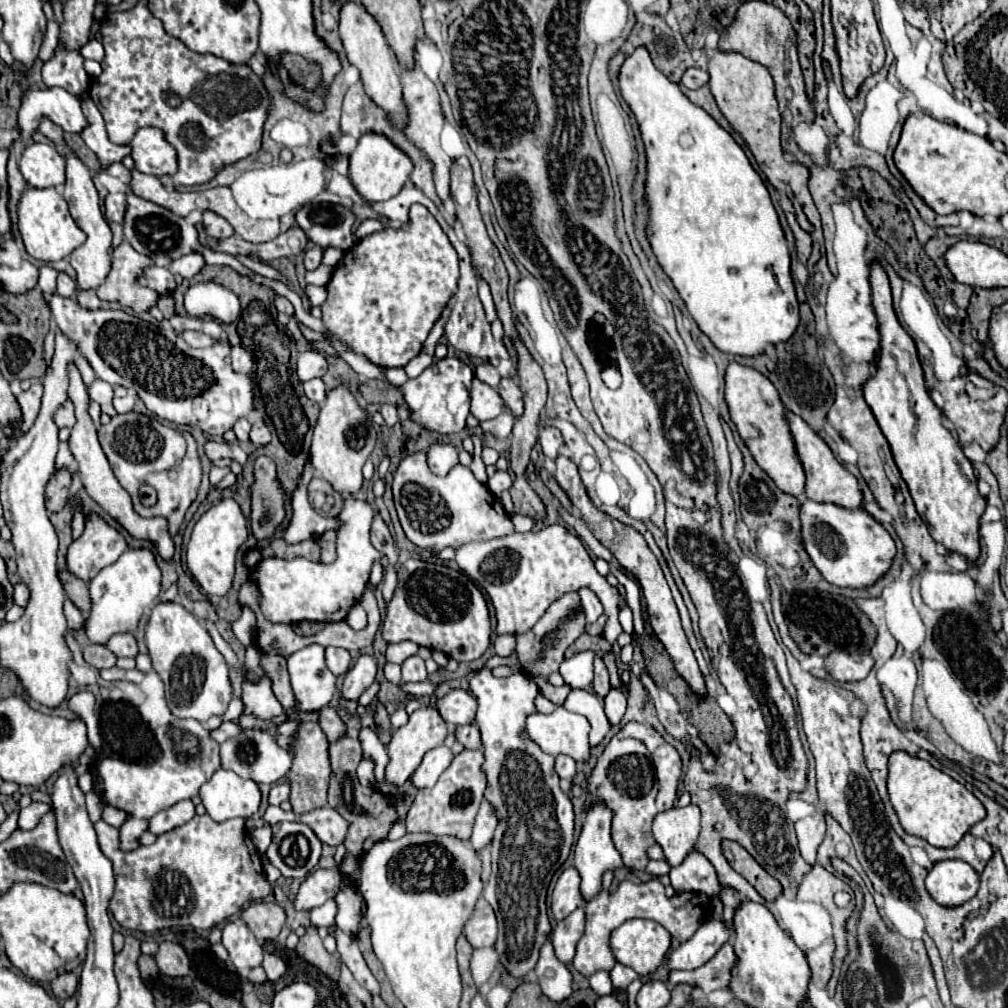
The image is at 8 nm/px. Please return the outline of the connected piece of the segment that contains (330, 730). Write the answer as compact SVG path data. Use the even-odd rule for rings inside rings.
M325 705L325 707L317 709L315 713L319 715L317 721L319 721L319 725L321 725L321 729L323 729L323 733L327 735L329 741L337 741L345 733L347 727L345 727L343 719L337 715L335 709L331 709L329 705Z

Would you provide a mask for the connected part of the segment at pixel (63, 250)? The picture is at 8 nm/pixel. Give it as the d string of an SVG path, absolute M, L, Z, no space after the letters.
M57 187L51 189L25 189L25 193L21 195L21 199L17 201L17 227L23 239L23 245L27 249L27 253L37 259L37 261L59 261L59 259L67 259L70 263L71 251L75 251L77 247L85 241L85 233L75 225L67 203L63 199L63 193Z

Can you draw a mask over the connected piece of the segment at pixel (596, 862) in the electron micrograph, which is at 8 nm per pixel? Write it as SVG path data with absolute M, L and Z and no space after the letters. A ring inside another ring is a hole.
M597 803L593 809L587 811L587 821L585 821L583 831L579 835L579 841L575 845L573 861L575 861L573 867L577 869L577 873L581 877L581 897L583 897L583 901L591 901L599 895L601 883L603 883L603 873L623 867L619 851L615 849L615 845L611 841L611 811L603 803Z

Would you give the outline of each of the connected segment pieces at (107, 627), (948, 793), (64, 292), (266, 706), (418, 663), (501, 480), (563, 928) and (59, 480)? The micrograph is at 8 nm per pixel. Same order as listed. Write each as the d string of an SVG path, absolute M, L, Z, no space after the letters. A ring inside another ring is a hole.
M127 549L113 565L101 569L89 581L91 611L85 619L85 633L89 641L105 645L115 633L131 633L137 629L141 615L151 607L161 591L161 571L155 555L149 549Z
M891 753L887 791L901 827L909 835L921 837L939 849L955 847L961 837L983 819L985 813L981 801L971 791L931 767L931 763L911 757L909 753Z
M59 273L57 293L59 293L61 297L73 297L73 295L75 295L75 283L73 283L73 279L71 279L67 273Z
M259 677L259 683L243 683L243 703L245 703L245 713L253 713L261 719L271 719L283 713L281 703L277 697L271 693L271 683L267 677Z
M419 655L409 657L401 667L403 667L403 681L405 683L417 683L417 681L425 681L429 677L425 671L425 661Z
M497 471L493 477L489 477L489 481L487 481L487 485L489 485L489 489L491 489L491 493L493 495L501 495L501 491L505 491L505 489L509 489L511 487L511 477L509 477L509 473L507 471Z
M583 907L575 909L567 919L559 921L551 933L551 943L555 947L555 955L563 963L569 963L575 957L575 945L577 945L579 937L583 935L583 927L585 927L583 913L585 913Z
M63 467L63 469L57 469L57 471L53 473L53 477L49 479L45 493L47 493L47 509L49 509L51 513L63 509L63 505L65 505L65 501L67 501L67 497L69 497L71 477L73 477L71 471Z

